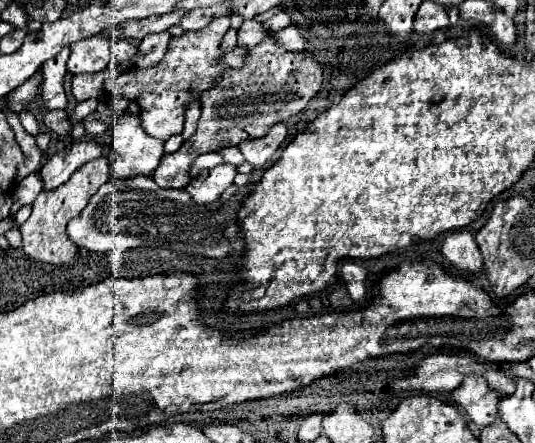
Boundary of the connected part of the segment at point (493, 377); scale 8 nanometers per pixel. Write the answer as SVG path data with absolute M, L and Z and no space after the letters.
M489 368L489 370L487 370L487 376L483 376L483 378L487 380L487 384L489 384L491 388L499 390L503 396L509 396L509 394L515 392L515 382L513 382L509 376L505 376L505 374L501 374L499 370L495 370L495 368Z

